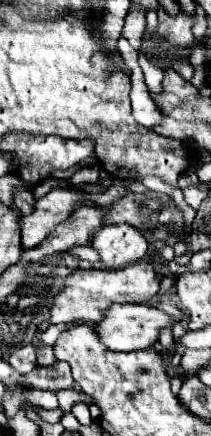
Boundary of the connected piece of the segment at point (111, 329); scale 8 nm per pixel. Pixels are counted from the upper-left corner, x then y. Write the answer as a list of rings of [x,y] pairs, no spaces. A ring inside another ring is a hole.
[[[125,303],[125,305],[111,305],[107,309],[105,319],[97,325],[97,333],[101,341],[113,351],[135,351],[135,349],[149,349],[159,343],[159,329],[171,329],[173,319],[157,307],[145,303]]]

